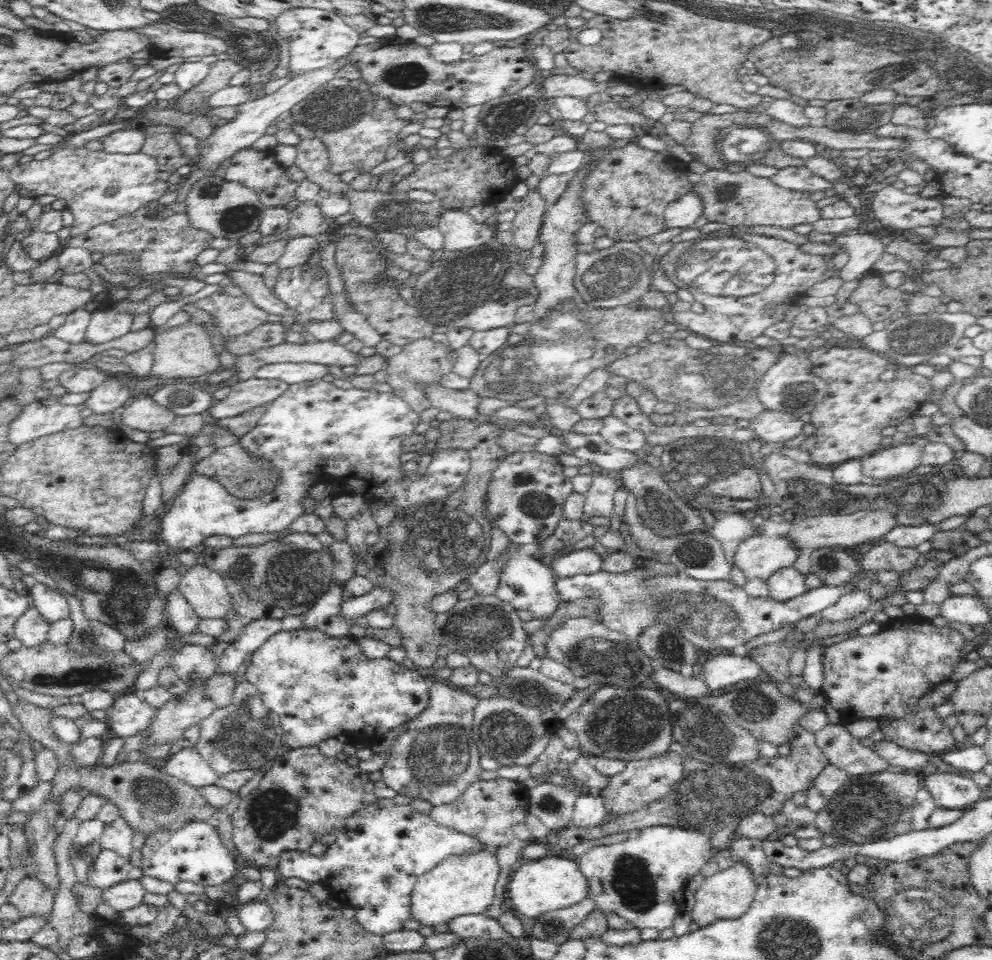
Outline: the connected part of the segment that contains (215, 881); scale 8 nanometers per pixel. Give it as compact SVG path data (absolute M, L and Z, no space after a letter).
M194 819L175 831L162 829L150 833L145 838L141 853L142 874L170 882L174 886L184 881L200 884L204 888L218 886L218 884L224 886L237 869L232 855L219 840L218 831L211 824L204 821L194 821Z

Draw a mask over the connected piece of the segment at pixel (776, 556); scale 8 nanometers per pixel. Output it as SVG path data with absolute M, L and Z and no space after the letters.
M760 536L746 538L734 554L734 565L744 573L746 580L767 580L778 569L792 566L801 554L786 536Z

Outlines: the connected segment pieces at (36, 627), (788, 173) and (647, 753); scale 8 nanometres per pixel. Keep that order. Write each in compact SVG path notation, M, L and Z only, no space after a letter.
M30 606L16 621L14 636L23 647L30 648L46 642L50 625L36 607Z
M805 165L778 169L778 172L770 177L770 181L788 190L809 193L822 192L833 187L833 183L816 176Z
M602 686L562 724L576 733L582 754L625 762L658 757L674 742L672 713L659 688Z

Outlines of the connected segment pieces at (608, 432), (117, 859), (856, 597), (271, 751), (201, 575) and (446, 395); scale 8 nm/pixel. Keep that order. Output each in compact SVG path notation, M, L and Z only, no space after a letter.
M612 415L603 418L603 425L599 433L600 436L603 436L605 441L614 448L628 452L634 453L647 444L643 432L630 428L626 423L622 422L622 420Z
M103 849L94 864L88 868L87 884L105 890L128 879L130 871L131 864L128 859L112 850Z
M867 586L856 589L840 596L838 600L818 614L822 620L830 622L842 622L851 617L862 615L862 612L872 604Z
M246 680L234 685L233 697L228 706L221 706L212 711L199 726L200 740L194 748L218 777L240 770L256 772L265 769L282 749L281 719L274 710L264 705L258 687Z
M205 565L192 566L179 580L177 590L201 619L224 618L232 606L224 579Z
M440 384L438 385L427 385L424 386L425 396L431 401L431 406L438 408L440 411L451 412L452 416L458 418L464 418L472 421L483 421L484 416L478 413L478 404L481 398L473 392L471 389L464 391L449 390L443 388Z

